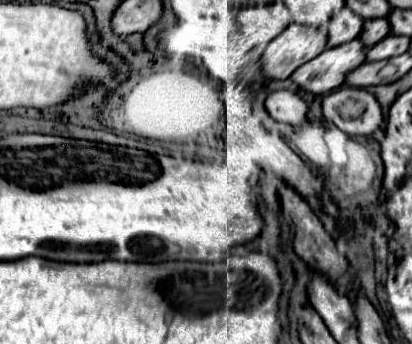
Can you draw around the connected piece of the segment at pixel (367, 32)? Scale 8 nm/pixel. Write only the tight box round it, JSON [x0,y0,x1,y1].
[361,18,389,46]

